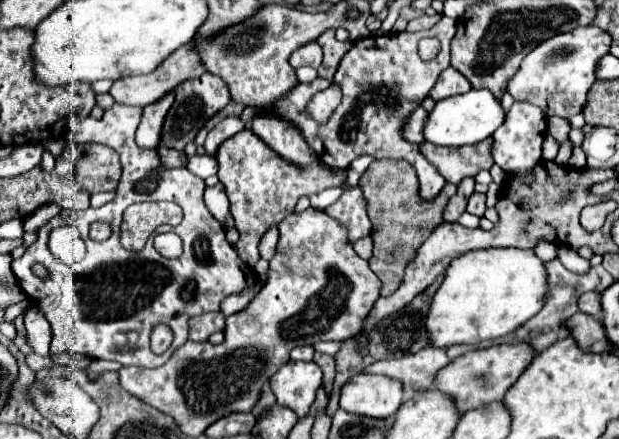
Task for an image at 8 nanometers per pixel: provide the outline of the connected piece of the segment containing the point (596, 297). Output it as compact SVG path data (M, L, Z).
M585 292L579 298L579 310L591 316L601 316L601 294L599 292Z

